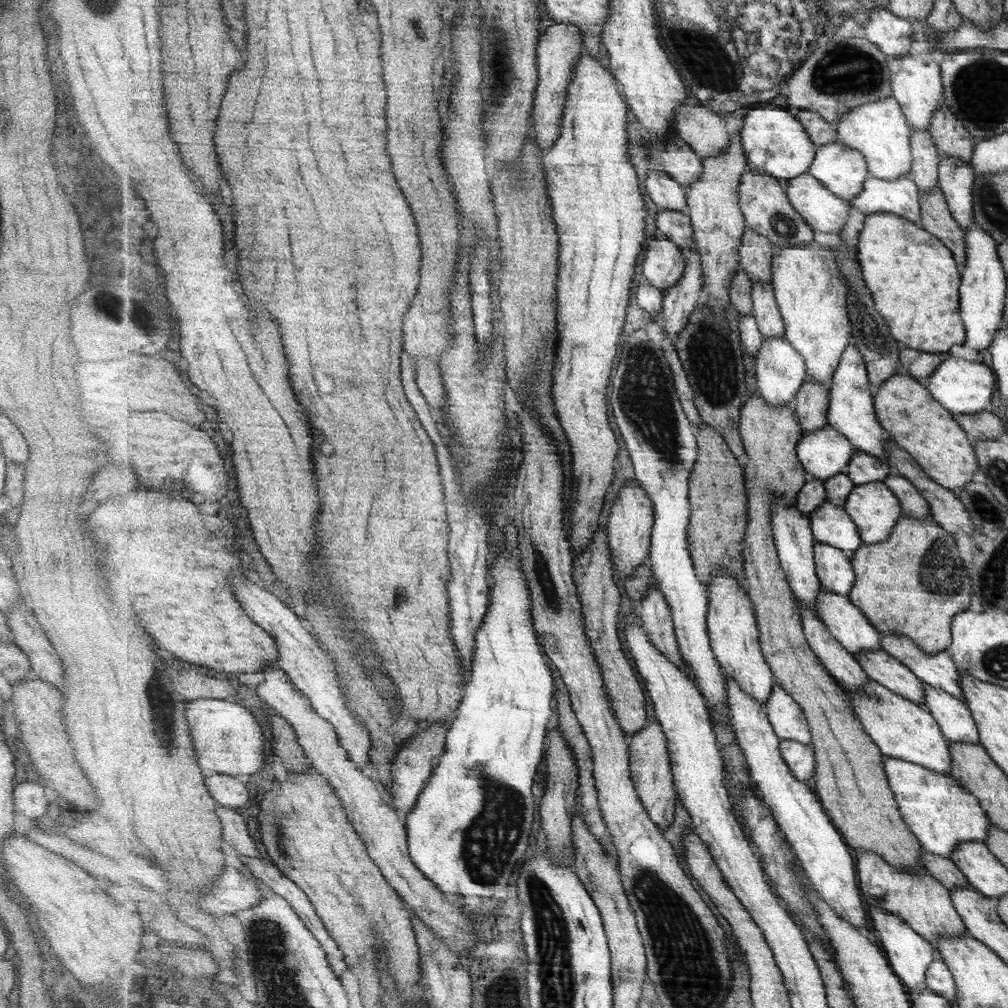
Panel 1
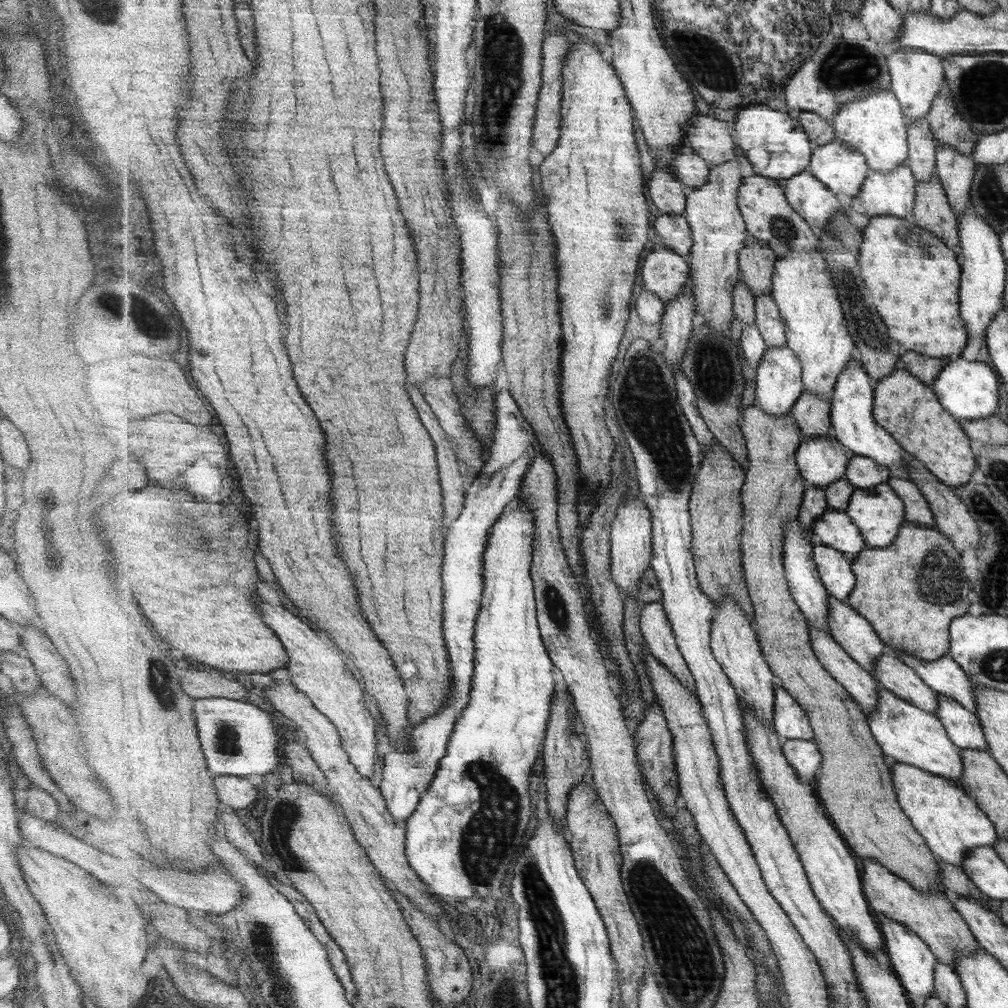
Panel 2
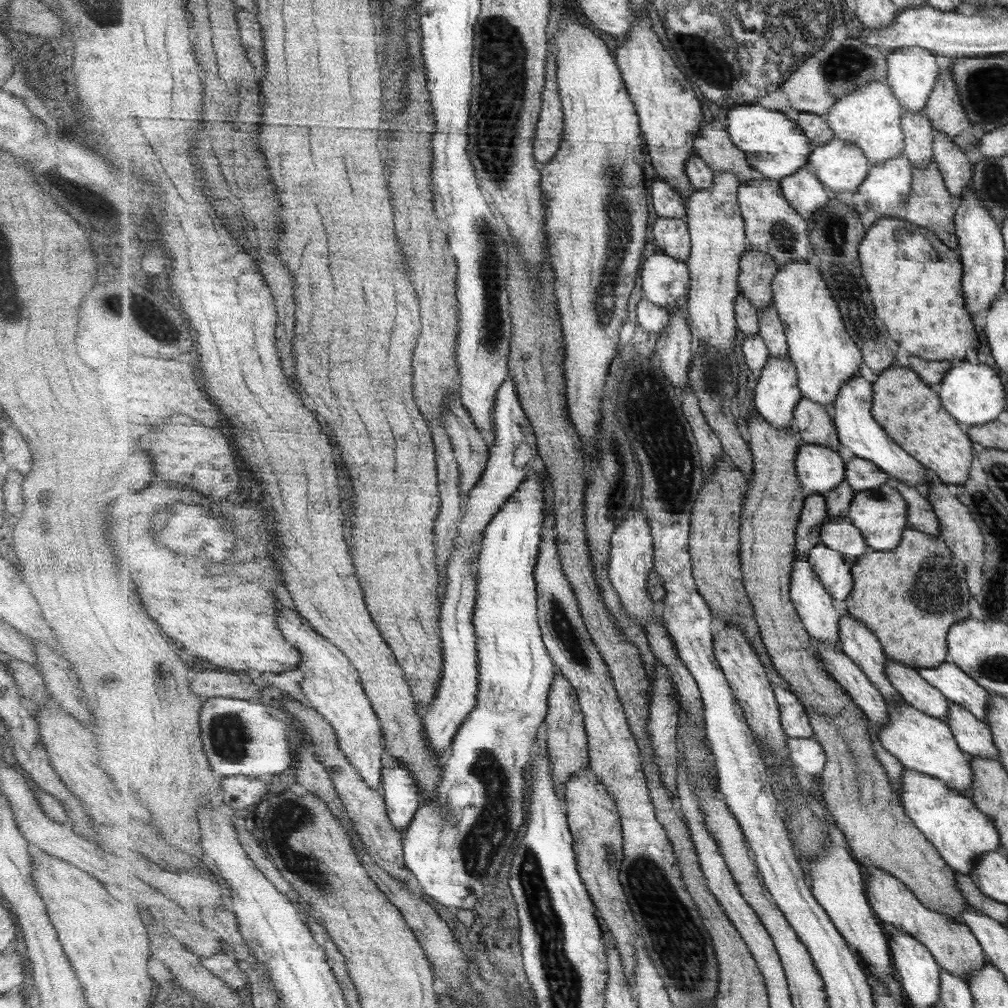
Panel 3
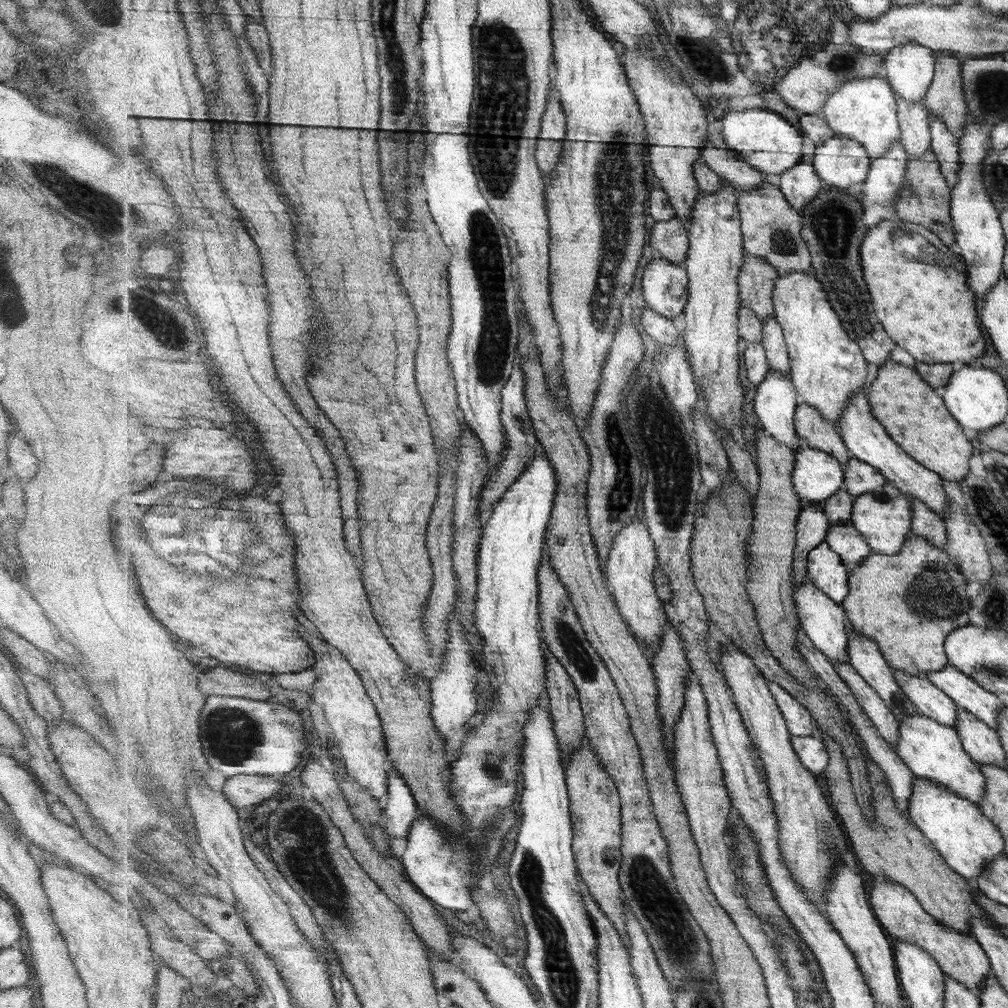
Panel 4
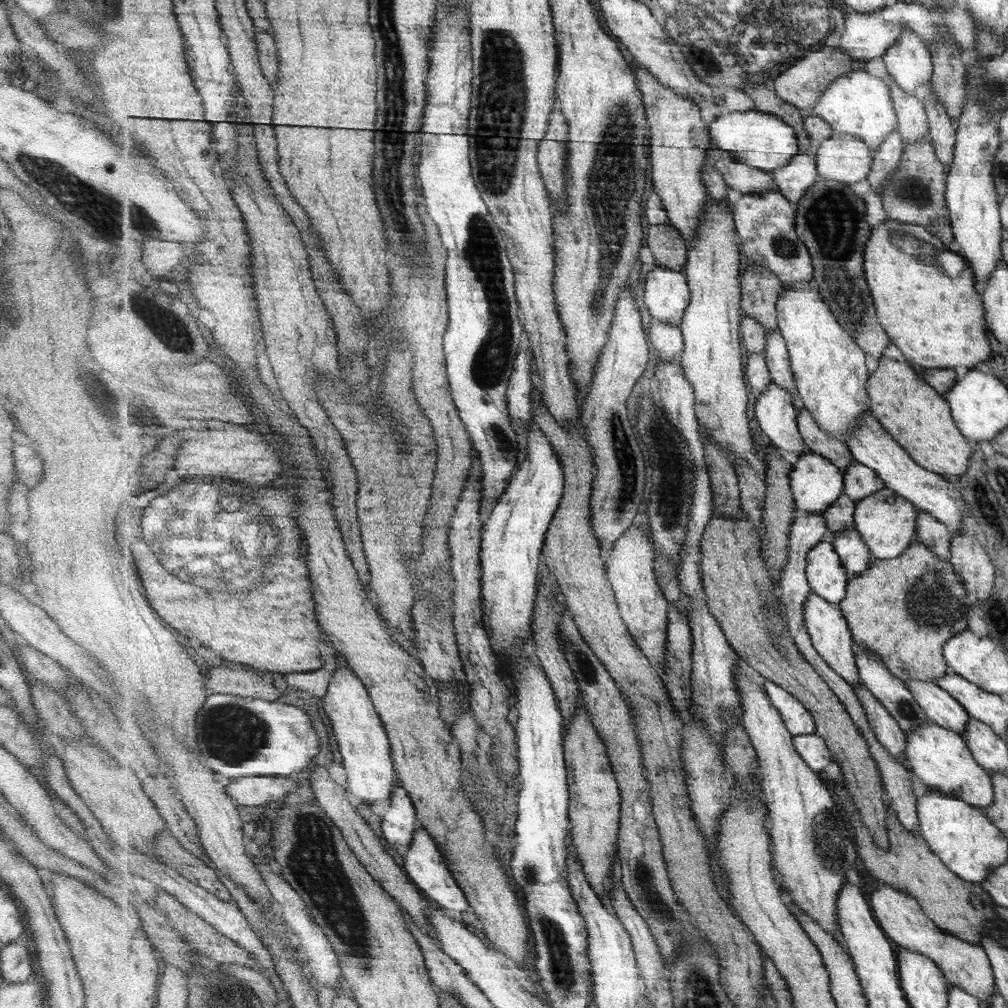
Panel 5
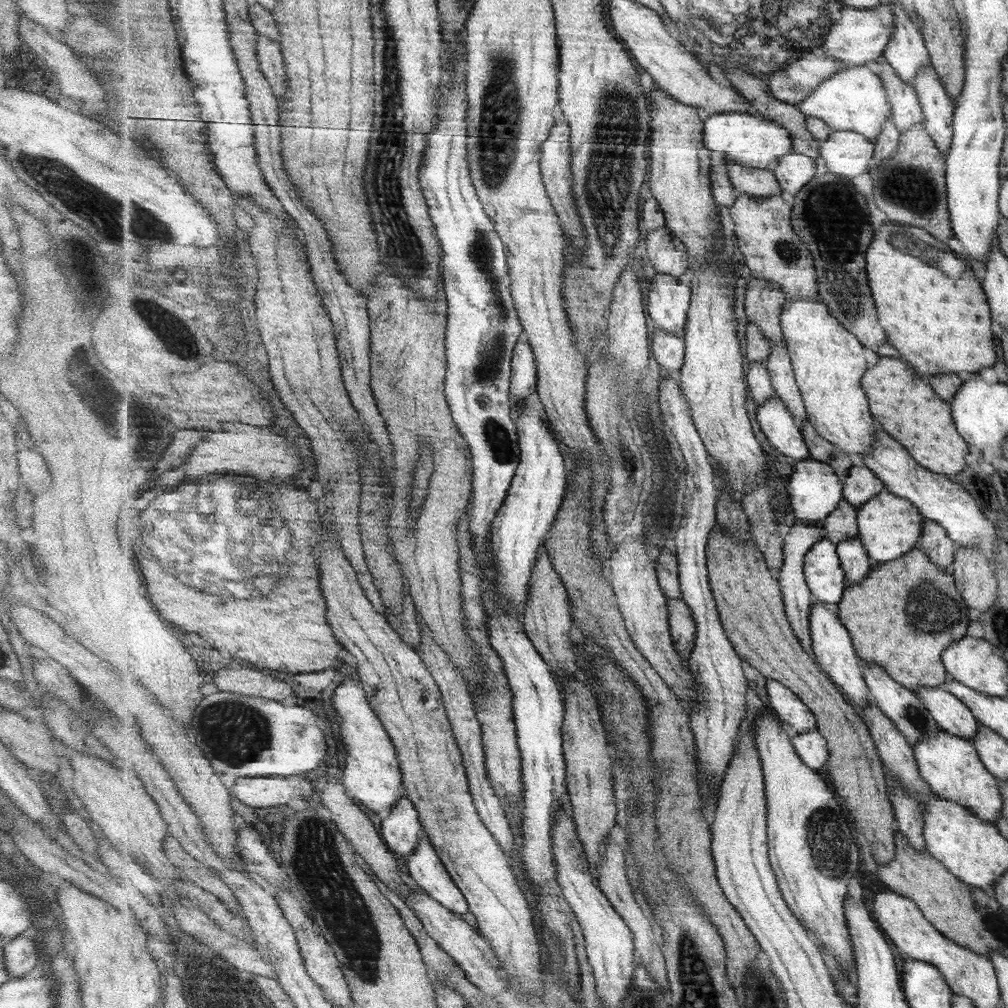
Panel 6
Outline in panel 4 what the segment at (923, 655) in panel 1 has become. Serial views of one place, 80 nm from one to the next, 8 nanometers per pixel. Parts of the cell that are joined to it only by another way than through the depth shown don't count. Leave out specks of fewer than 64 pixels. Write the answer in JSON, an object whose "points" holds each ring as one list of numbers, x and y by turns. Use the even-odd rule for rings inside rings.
{"points":[[947,665,943,670,930,672,927,677,959,707,966,708,991,728,997,728,999,711,1006,706,994,692,983,688,956,666]]}

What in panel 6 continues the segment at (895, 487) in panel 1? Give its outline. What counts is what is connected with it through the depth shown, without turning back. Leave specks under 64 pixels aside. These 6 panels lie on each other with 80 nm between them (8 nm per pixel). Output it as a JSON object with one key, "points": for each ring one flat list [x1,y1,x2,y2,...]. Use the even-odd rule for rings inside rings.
{"points":[[927,519,923,525,923,538,920,548,942,569,953,575,952,564,961,552,962,546,951,540,943,525]]}

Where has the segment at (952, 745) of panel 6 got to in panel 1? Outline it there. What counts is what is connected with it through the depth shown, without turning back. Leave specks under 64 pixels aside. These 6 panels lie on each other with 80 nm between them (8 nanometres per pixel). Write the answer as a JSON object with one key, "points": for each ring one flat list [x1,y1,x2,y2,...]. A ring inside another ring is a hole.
{"points":[[870,680,860,691,845,689,855,714,862,721,862,727,879,745,885,756,907,760,935,772,950,774,954,763,951,759,950,741,943,736,938,721,925,706,893,692,874,680]]}

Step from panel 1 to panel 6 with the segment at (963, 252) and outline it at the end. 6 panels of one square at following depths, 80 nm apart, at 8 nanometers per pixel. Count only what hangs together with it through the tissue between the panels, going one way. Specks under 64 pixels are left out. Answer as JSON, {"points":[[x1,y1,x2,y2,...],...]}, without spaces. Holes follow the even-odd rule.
{"points":[[916,124,907,133,901,134,901,143,897,147,893,158,883,160,881,166,875,168,873,182,875,182,875,200,879,208,888,214,891,221,895,221,910,227,916,226,928,230,941,242,948,243,953,237,952,222,948,209,948,194,946,183,946,155,941,152,933,137,927,133,924,124]]}

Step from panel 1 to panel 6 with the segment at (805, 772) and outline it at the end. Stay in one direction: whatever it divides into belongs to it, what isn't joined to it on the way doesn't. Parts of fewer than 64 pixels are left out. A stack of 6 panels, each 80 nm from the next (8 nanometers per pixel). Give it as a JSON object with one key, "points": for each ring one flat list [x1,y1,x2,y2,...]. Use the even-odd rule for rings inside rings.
{"points":[[818,729,811,732,793,733,793,742,799,756,811,769,817,771,829,764,828,740]]}

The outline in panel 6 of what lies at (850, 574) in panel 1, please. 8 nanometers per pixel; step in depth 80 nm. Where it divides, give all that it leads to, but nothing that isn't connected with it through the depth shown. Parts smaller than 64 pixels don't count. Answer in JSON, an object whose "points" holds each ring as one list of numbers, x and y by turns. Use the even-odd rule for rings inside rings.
{"points":[[823,538,811,548,805,559,805,576,815,599,840,603,849,580,838,556,838,544]]}

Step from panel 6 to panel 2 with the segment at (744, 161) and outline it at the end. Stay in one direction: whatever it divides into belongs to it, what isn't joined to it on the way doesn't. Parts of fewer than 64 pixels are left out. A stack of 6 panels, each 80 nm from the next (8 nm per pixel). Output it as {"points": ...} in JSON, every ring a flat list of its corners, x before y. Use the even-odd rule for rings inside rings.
{"points":[[747,106,737,109,733,121,738,148,754,160,757,175,783,181,805,172,810,166,815,144,806,134,798,117,793,118,787,110,780,111,772,106]]}

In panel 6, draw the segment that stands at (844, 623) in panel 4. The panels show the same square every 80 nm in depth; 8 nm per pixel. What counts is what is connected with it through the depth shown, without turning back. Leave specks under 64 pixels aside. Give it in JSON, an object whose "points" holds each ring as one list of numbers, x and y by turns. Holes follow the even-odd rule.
{"points":[[815,599,811,609,810,633,812,634,813,652,815,658,820,662,821,668,825,673,842,688,845,694,852,698,865,710,871,703,875,703,875,697,870,693,870,688,864,679,863,662,864,660,858,655,854,647,854,640,850,630,843,626,839,620,838,614,825,608,825,603]]}

